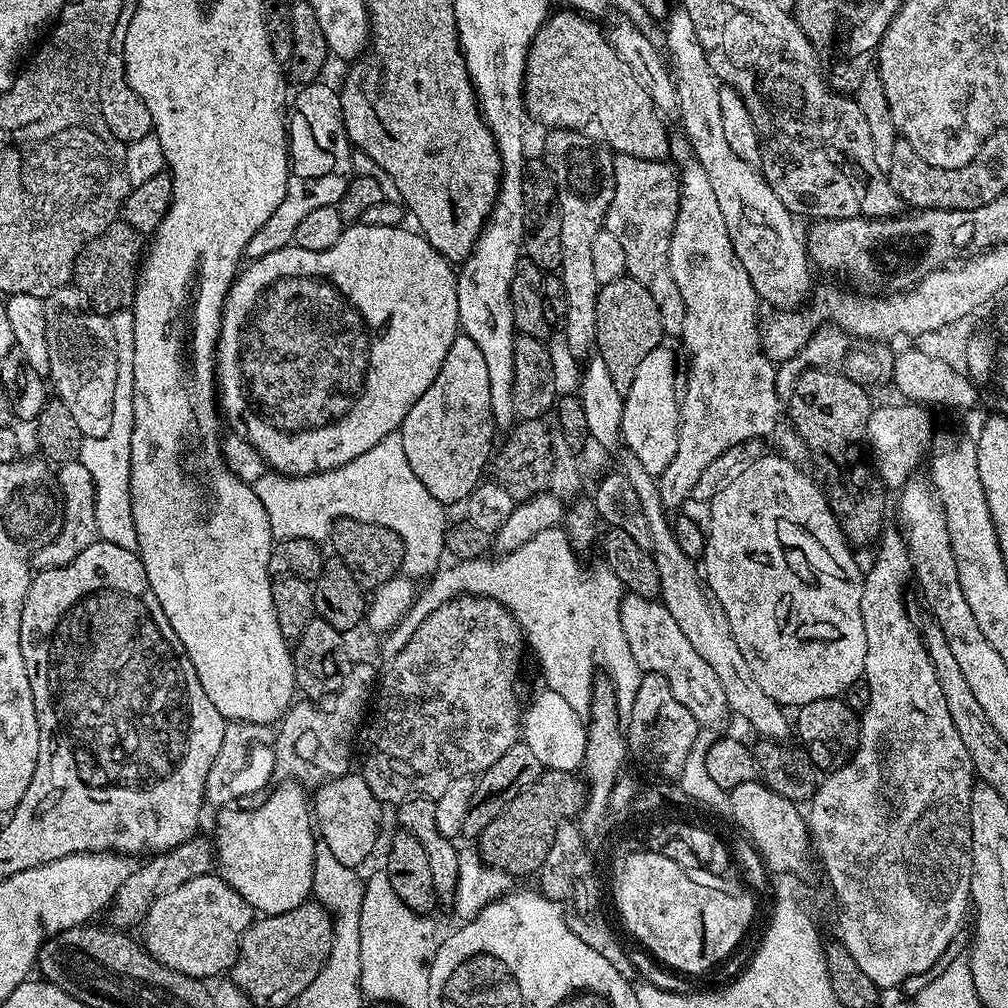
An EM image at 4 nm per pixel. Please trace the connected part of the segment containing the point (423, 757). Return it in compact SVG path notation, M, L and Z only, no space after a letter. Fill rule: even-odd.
M455 597L422 622L410 642L391 657L388 669L383 669L372 725L358 740L358 775L381 805L399 806L414 796L438 797L450 782L458 782L463 776L475 777L494 766L521 739L522 704L516 683L524 652L524 629L508 609L490 597Z

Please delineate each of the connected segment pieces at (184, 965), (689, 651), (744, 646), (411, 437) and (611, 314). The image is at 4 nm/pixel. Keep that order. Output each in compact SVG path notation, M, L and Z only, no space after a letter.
M209 874L178 886L178 890L173 890L171 894L162 894L162 898L158 898L154 906L150 906L146 918L142 921L142 947L162 966L178 970L195 980L208 982L232 969L238 958L242 934L251 926L253 919L254 909L248 905L246 898L242 898L242 894L233 890L219 875Z
M628 594L620 604L620 616L630 651L642 672L662 674L662 678L670 682L674 698L678 698L678 702L682 702L682 706L694 714L701 729L708 730L730 716L726 694L722 694L722 686L714 670L710 670L709 664L695 652L694 646L690 646L686 634L682 634L678 622L674 622L663 602Z
M765 454L758 458L730 486L726 486L709 503L710 522L706 527L708 544L704 547L702 557L702 575L708 588L722 602L726 610L726 618L730 618L730 630L734 630L734 638L738 641L738 650L746 657L746 663L754 674L754 679L762 685L762 690L774 698L781 706L801 706L816 702L819 699L839 697L854 681L861 679L866 662L866 626L862 626L862 586L864 572L858 561L852 557L850 547L840 522L832 513L832 506L828 497L822 491L821 485L816 484L800 468L795 468L784 456Z
M457 334L450 350L446 350L438 378L434 378L430 390L410 406L410 414L400 423L398 434L402 438L402 450L406 450L406 462L410 470L418 474L418 482L422 482L440 504L459 505L481 483L484 467L487 464L489 467L494 452L492 435L497 432L492 419L486 362L475 342Z
M630 275L620 276L601 287L596 296L596 342L595 351L606 362L606 370L610 370L610 379L623 394L634 386L634 376L638 374L638 365L642 358L650 354L650 350L661 347L665 339L666 329L658 302Z

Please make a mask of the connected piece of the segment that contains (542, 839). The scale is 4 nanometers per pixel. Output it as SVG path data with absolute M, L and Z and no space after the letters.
M545 770L529 788L522 790L486 830L478 837L480 857L490 867L508 873L513 878L539 873L550 846L554 846L556 826L579 817L588 803L588 784L576 772Z

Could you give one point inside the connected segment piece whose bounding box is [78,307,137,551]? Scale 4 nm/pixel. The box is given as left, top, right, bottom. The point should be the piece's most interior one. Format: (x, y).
(108, 458)

